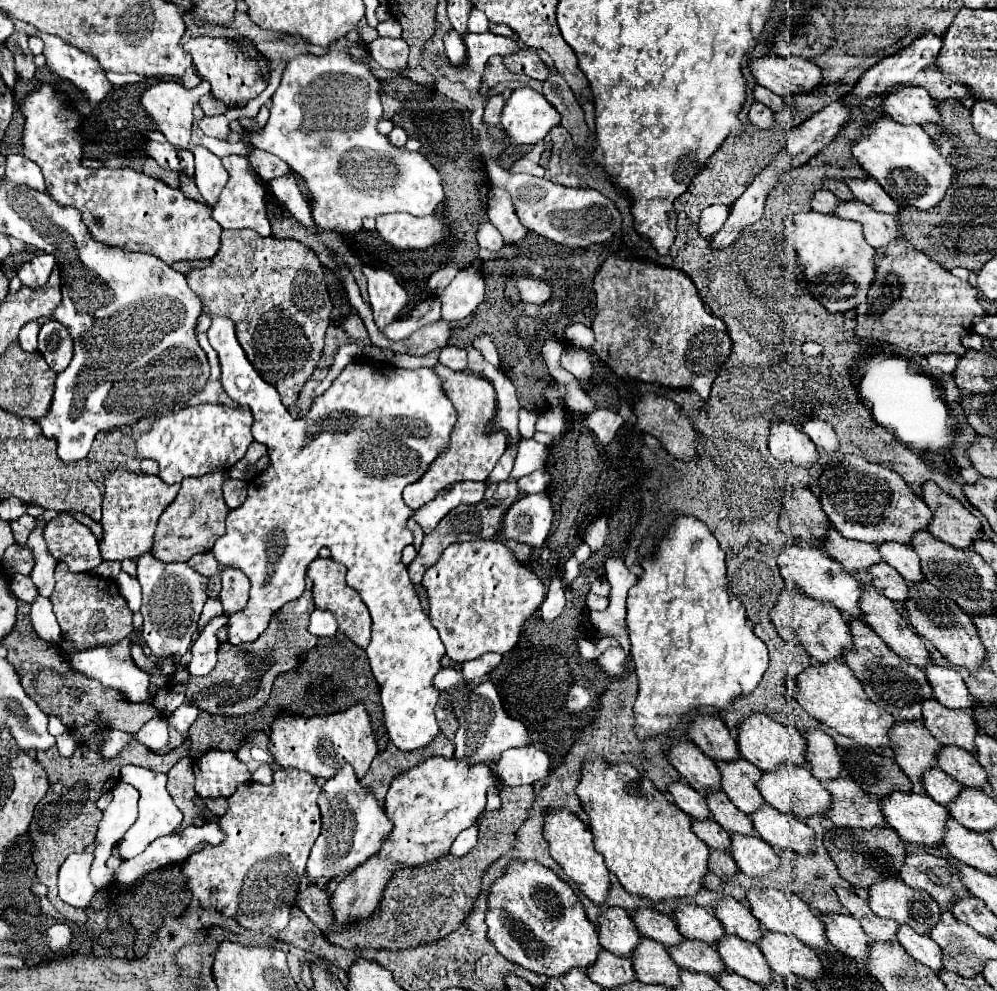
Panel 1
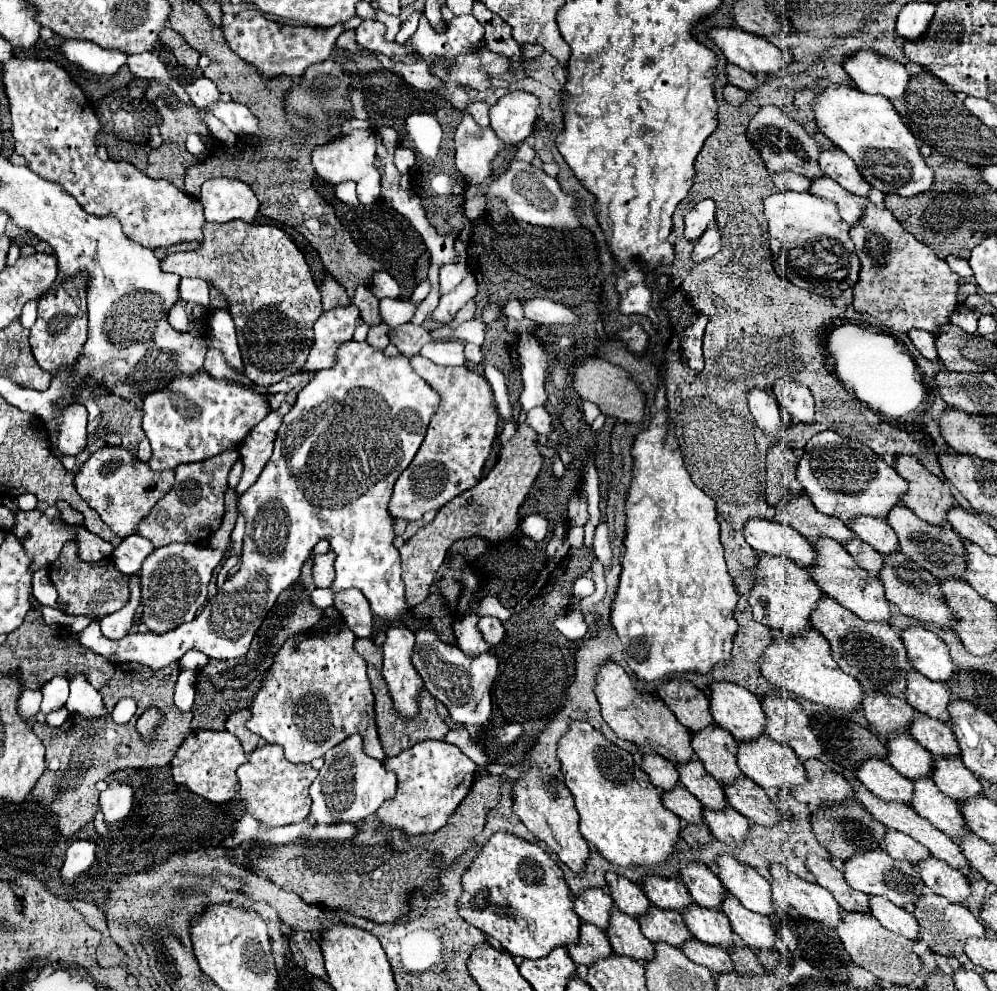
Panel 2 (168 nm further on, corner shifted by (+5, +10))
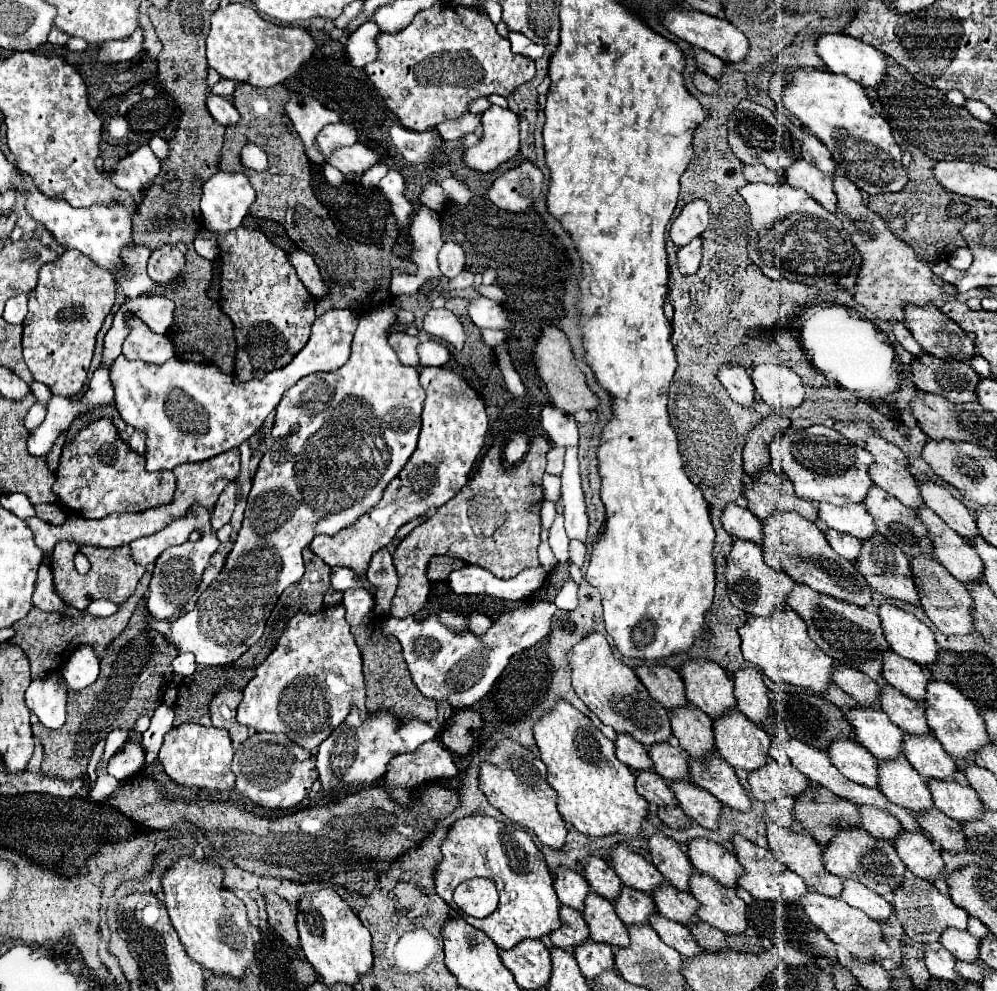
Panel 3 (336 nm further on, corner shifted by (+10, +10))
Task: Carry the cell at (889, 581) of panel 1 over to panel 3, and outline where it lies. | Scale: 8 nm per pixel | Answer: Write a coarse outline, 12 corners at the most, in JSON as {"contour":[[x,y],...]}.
{"contour":[[826,529],[826,541],[838,555],[854,561],[862,543],[848,533]]}

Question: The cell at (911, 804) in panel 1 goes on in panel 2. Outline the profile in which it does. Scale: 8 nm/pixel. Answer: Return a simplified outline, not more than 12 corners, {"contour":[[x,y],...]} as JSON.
{"contour":[[867,759],[857,779],[883,801],[911,805],[913,783]]}

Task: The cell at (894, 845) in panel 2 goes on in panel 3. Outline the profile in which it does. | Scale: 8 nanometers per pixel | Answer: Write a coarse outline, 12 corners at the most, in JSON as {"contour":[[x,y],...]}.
{"contour":[[858,807],[860,825],[872,837],[892,841],[900,821],[884,809]]}

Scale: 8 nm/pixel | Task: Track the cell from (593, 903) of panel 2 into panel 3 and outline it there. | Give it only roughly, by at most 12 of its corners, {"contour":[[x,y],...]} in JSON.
{"contour":[[556,869],[554,889],[562,905],[584,911],[590,893],[584,877]]}

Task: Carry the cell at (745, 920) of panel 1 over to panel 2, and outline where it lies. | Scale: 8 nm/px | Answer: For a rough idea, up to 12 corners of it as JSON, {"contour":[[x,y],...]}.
{"contour":[[691,863],[681,877],[693,901],[719,909],[727,897],[721,879],[703,863]]}

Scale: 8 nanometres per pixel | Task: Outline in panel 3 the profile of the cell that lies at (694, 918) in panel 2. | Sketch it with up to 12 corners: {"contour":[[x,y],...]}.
{"contour":[[670,883],[652,893],[656,911],[688,925],[700,903]]}

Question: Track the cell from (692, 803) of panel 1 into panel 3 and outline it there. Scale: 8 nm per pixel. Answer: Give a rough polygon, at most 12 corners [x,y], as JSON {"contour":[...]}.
{"contour":[[628,733],[616,735],[616,757],[632,771],[650,769],[644,745]]}

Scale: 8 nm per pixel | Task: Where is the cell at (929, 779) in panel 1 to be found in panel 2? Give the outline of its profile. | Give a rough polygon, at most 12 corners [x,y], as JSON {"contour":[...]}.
{"contour":[[891,735],[889,765],[915,781],[933,773],[933,755],[913,737]]}

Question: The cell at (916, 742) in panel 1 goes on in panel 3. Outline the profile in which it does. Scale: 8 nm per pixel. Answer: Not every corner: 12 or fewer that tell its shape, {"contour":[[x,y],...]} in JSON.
{"contour":[[836,663],[832,681],[856,701],[878,705],[880,687],[866,673]]}

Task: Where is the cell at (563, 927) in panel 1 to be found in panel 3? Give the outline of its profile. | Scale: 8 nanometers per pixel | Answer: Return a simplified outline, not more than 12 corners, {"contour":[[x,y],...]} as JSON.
{"contour":[[468,815],[442,839],[436,893],[460,883],[500,893],[484,919],[500,949],[560,927],[544,855],[526,831]]}

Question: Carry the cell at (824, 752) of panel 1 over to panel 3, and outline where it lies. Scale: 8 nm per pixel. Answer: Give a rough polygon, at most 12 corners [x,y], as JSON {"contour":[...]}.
{"contour":[[750,667],[732,675],[738,711],[754,723],[766,719],[770,697]]}

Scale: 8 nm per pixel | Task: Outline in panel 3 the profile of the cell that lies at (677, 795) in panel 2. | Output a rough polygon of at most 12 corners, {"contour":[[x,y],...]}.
{"contour":[[634,771],[636,791],[658,807],[678,805],[654,771]]}

